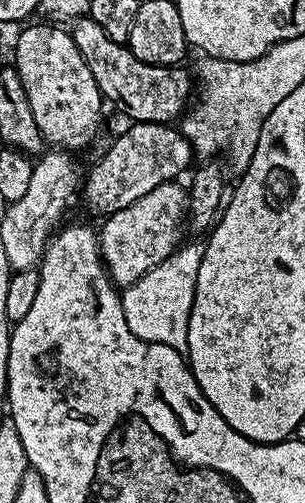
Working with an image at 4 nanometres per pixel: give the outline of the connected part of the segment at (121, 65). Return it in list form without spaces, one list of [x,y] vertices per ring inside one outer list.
[[[77,17],[70,33],[81,57],[103,97],[110,101],[133,123],[160,124],[177,121],[187,109],[193,90],[193,77],[181,65],[160,67],[141,62],[125,44],[113,42],[94,19]]]

